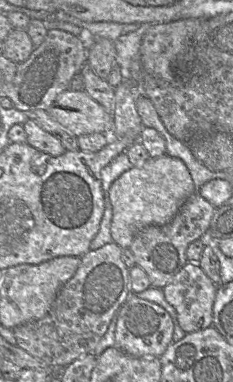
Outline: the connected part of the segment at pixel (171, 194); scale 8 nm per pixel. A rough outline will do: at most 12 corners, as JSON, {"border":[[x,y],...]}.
{"border":[[163,155],[111,185],[111,236],[122,249],[163,226],[197,190]]}

